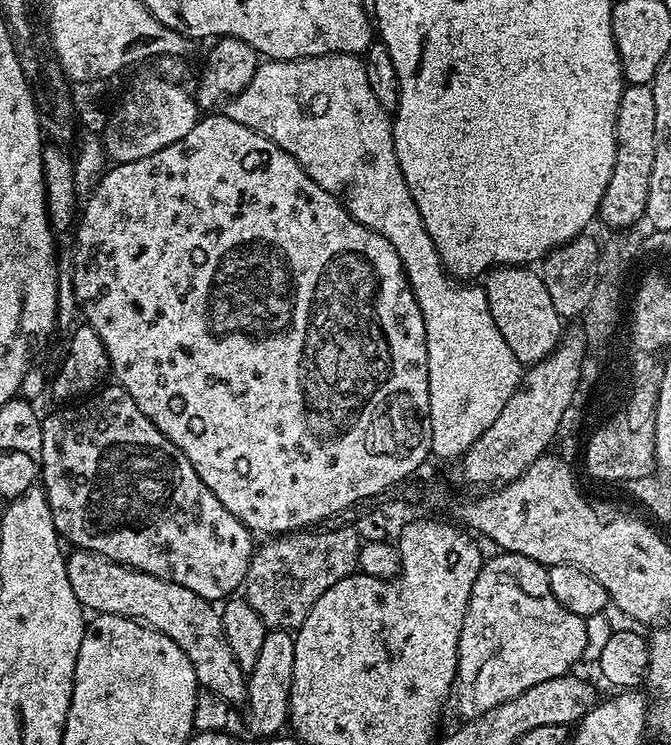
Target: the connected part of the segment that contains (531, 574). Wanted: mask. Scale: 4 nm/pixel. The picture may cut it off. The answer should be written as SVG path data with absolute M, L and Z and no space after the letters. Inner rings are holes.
M501 551L493 560L485 559L468 595L466 614L456 650L456 677L452 683L450 708L470 721L476 716L518 698L530 686L550 678L567 676L588 648L588 628L585 617L563 608L554 598L548 582L548 568L522 554Z

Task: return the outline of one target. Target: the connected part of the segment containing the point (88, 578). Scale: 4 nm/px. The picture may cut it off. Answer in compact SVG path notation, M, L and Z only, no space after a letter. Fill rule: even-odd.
M84 549L72 552L65 559L67 578L82 608L101 616L125 616L166 634L166 638L175 642L190 658L196 683L201 689L212 691L229 706L245 703L248 694L246 673L239 668L226 638L223 637L220 612L214 607L213 601L203 600L201 596L194 594L194 590L178 586L178 582L163 580L154 574L128 568L125 564L116 564L94 552Z

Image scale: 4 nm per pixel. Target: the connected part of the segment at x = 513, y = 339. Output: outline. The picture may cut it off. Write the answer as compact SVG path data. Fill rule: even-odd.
M497 266L483 277L482 287L494 326L498 326L498 334L506 338L510 354L518 358L520 365L531 366L547 358L561 342L562 319L554 310L541 273L528 266Z

